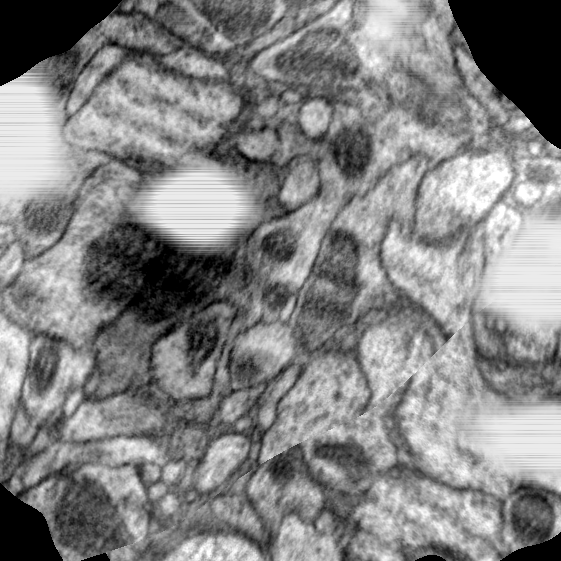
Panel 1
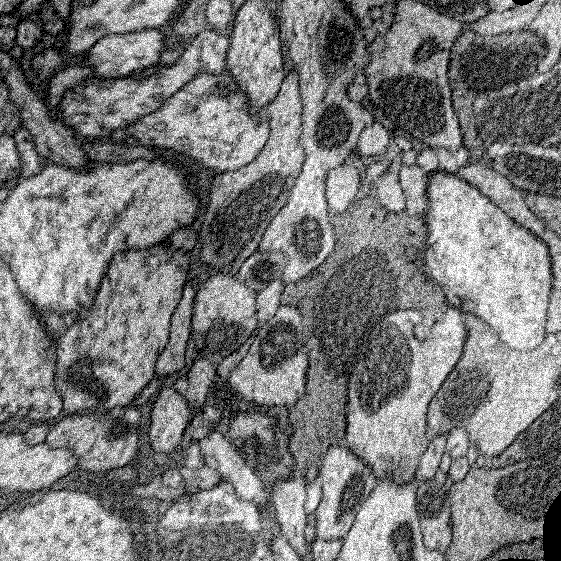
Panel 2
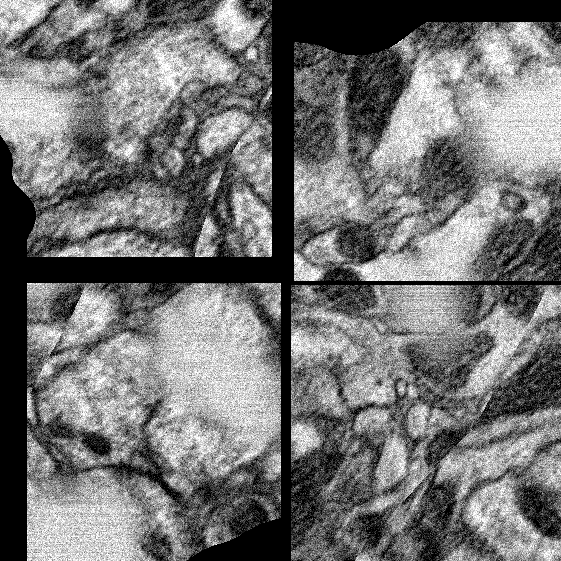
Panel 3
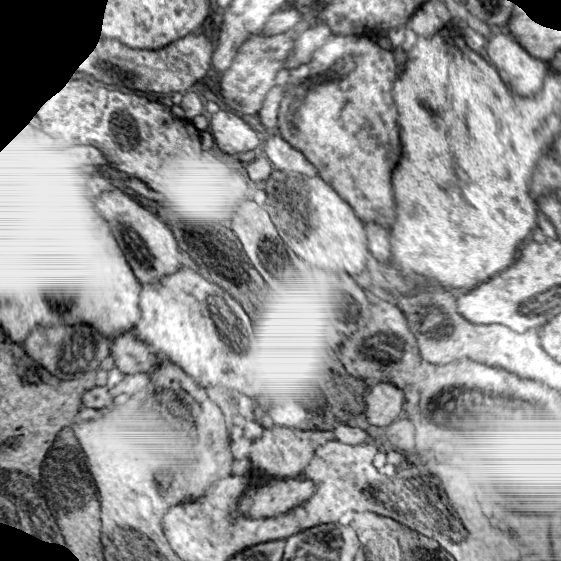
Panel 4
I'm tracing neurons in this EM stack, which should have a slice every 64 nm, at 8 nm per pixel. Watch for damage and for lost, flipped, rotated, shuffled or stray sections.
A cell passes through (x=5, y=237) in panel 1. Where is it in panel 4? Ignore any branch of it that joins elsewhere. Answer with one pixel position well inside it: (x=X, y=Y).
(x=135, y=382)

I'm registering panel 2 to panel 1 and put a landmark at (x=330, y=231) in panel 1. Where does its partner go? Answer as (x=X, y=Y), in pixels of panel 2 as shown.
(x=288, y=191)

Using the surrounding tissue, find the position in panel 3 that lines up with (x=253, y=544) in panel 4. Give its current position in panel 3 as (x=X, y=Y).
(x=558, y=48)

